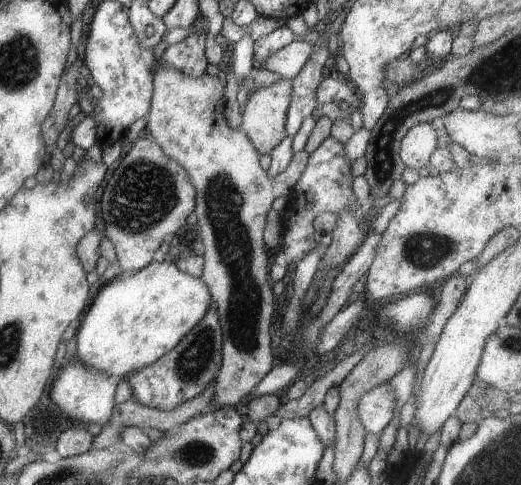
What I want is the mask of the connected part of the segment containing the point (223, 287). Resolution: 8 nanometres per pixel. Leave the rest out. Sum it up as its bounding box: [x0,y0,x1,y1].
[146,62,308,409]

